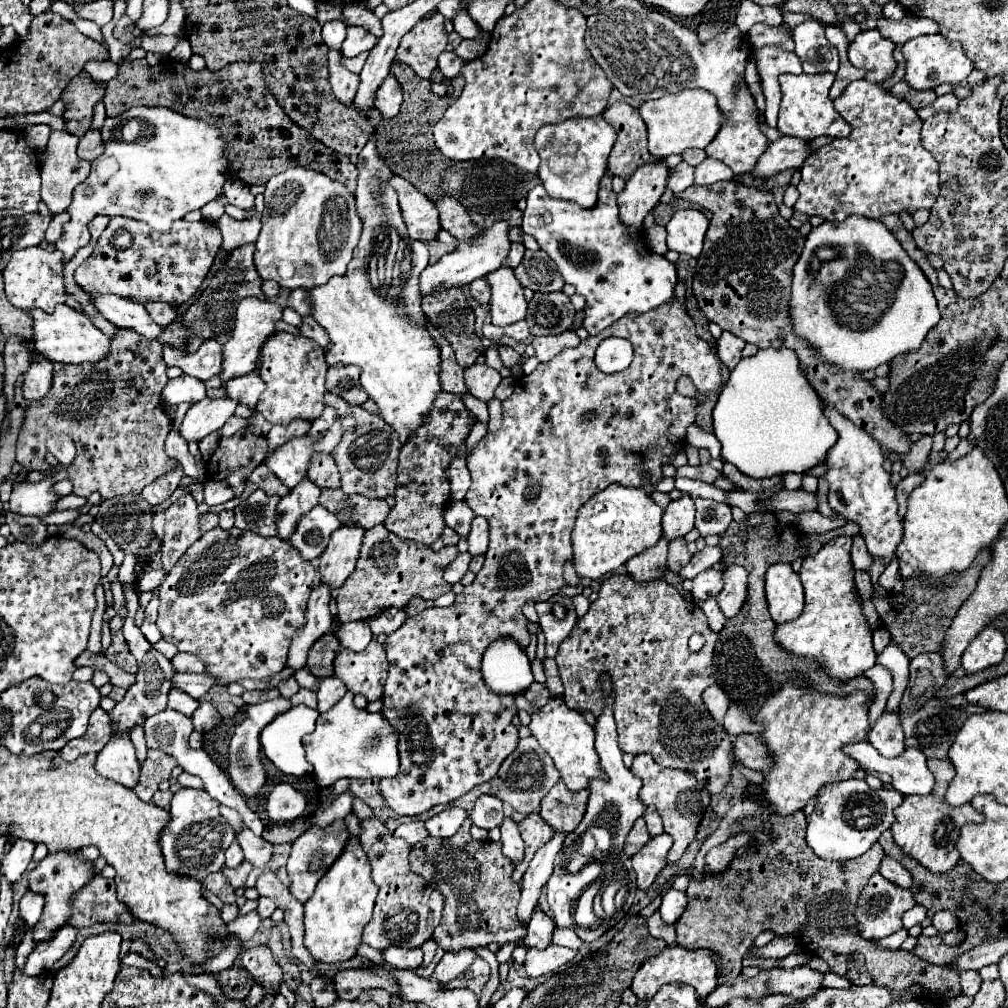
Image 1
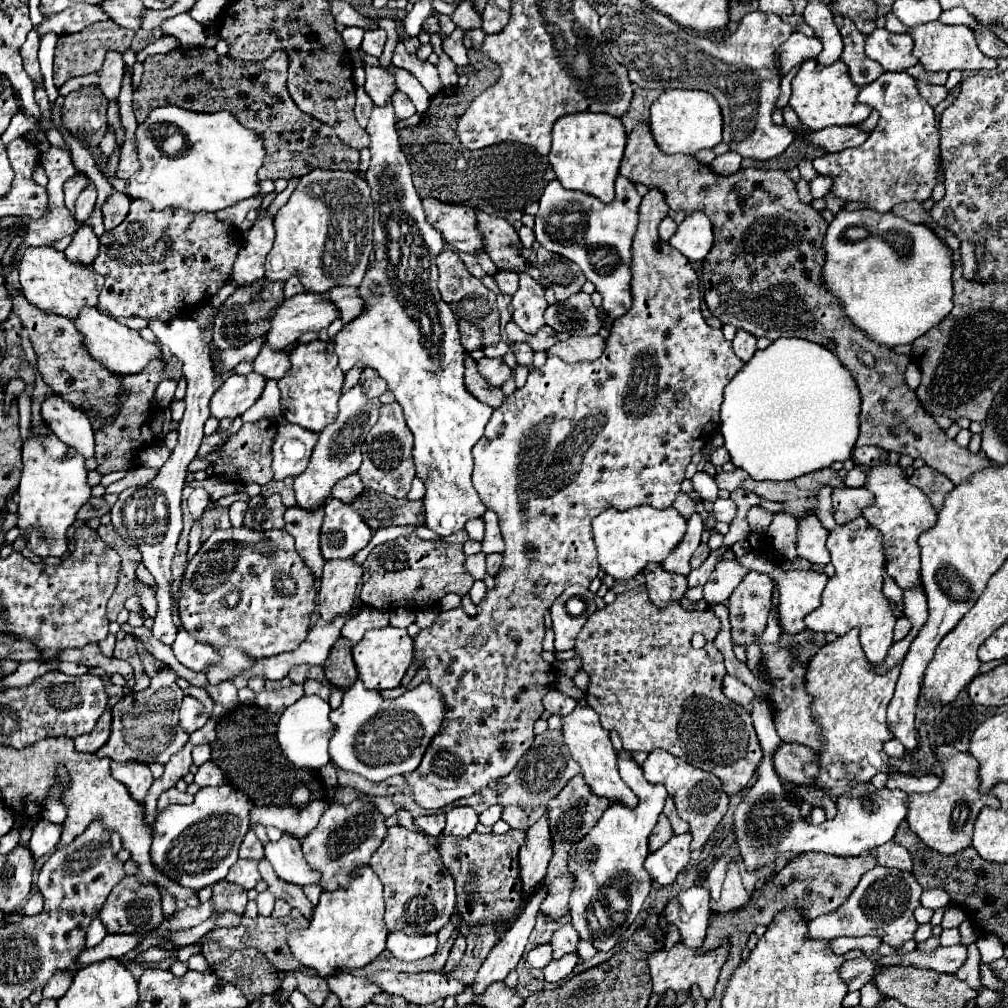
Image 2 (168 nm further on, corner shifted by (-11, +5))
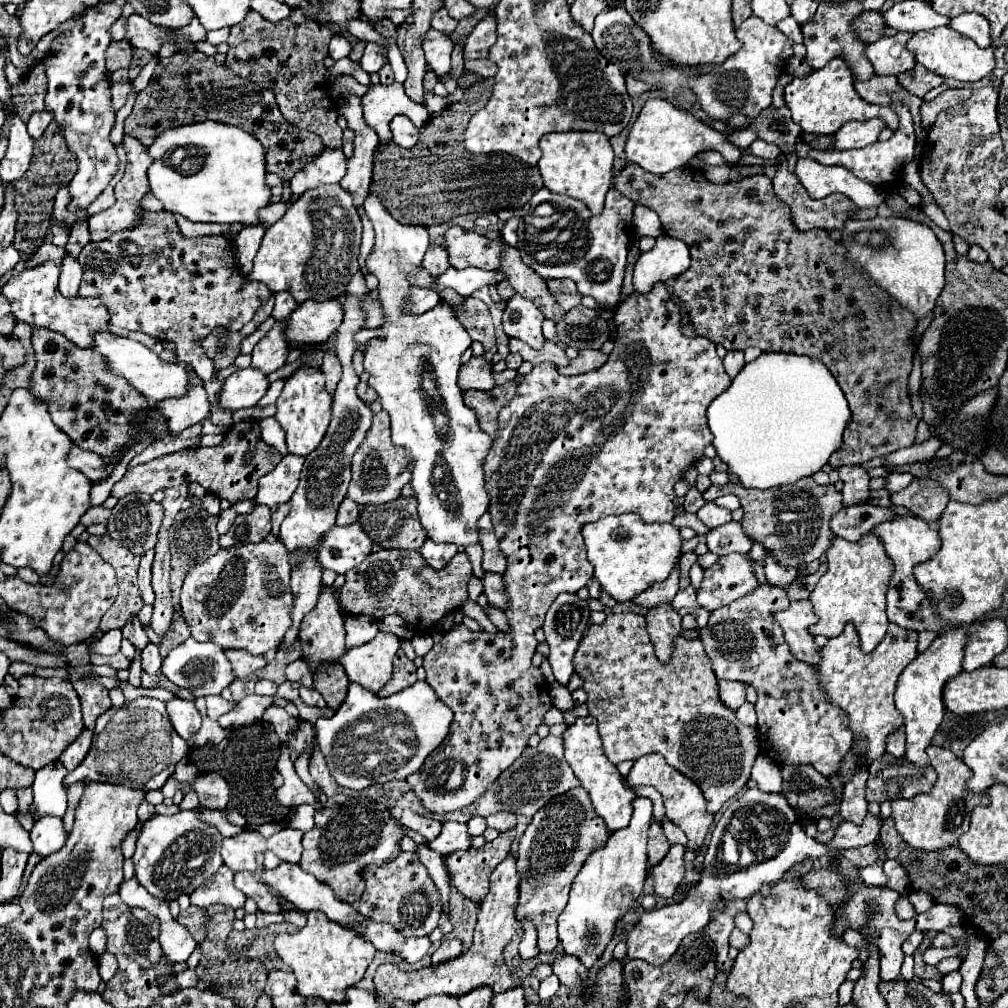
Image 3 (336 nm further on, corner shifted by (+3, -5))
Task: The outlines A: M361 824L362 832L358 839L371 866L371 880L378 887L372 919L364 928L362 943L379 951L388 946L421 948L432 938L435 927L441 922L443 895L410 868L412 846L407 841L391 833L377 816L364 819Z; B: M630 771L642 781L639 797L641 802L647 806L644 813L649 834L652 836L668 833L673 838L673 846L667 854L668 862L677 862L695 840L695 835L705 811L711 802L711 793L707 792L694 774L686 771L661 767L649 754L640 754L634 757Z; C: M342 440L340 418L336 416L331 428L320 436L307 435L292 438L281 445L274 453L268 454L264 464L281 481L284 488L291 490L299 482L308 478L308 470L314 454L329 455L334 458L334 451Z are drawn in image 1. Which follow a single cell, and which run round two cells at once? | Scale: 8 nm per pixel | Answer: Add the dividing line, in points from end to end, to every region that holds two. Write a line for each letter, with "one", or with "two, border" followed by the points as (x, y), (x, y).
A: one
B: two, border (647, 806), (650, 804), (654, 806), (662, 821), (665, 832)
C: one

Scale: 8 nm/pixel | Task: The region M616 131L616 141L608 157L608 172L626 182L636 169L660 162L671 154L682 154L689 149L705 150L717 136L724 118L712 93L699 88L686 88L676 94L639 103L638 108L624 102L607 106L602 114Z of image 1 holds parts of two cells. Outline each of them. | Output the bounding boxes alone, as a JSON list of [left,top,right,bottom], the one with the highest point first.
[[638,88,724,160],[602,102,660,182]]

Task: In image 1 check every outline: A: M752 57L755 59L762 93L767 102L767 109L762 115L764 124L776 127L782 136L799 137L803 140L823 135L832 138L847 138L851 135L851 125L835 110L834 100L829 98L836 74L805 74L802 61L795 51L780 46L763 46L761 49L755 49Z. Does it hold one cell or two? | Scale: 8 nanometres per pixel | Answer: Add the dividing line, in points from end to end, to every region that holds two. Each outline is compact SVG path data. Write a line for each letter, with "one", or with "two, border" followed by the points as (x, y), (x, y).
A: two, border (803, 73), (782, 73), (777, 78), (781, 98), (777, 111), (776, 126)

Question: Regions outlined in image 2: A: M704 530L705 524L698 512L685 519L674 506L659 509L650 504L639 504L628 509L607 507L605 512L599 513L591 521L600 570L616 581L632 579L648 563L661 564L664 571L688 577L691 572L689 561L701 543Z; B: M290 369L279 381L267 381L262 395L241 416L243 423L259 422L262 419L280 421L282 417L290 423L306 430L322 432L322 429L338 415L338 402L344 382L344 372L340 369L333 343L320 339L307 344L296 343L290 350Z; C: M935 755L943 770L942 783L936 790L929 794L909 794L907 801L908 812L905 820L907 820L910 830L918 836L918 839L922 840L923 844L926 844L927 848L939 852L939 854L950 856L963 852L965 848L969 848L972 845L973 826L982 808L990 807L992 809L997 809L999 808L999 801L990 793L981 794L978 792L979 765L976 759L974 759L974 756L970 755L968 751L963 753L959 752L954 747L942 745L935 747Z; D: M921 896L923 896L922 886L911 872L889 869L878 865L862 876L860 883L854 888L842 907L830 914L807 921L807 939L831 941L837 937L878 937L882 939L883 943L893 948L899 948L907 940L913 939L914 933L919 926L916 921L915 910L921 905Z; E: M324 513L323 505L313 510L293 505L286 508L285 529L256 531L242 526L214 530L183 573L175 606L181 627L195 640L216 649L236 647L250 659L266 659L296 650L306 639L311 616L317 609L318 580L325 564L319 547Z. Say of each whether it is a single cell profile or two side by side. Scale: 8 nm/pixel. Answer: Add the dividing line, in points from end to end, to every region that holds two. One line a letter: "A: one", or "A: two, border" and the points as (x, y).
A: two, border (686, 519), (684, 535), (670, 550), (661, 562), (661, 565)
B: two, border (277, 381), (276, 384), (280, 393), (278, 401), (283, 416)
C: one
D: one
E: two, border (285, 529), (294, 540), (295, 550), (318, 579)

